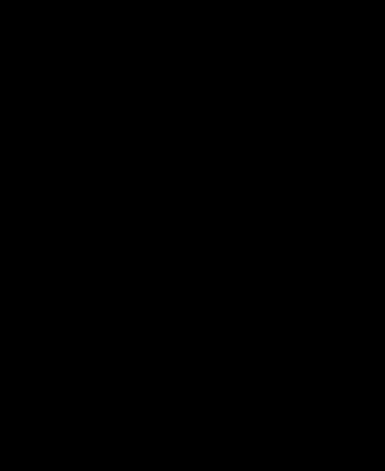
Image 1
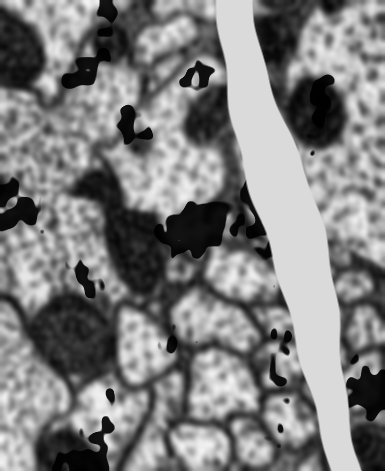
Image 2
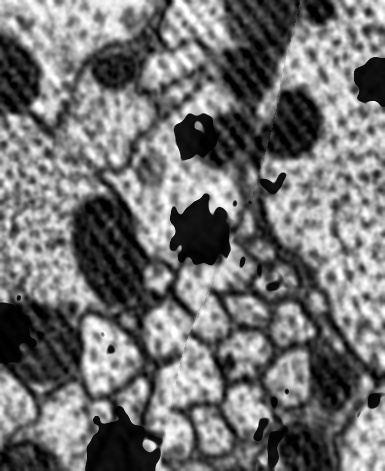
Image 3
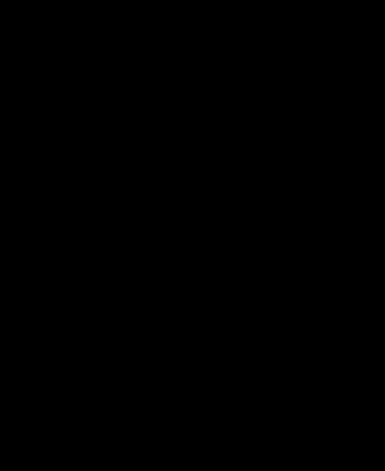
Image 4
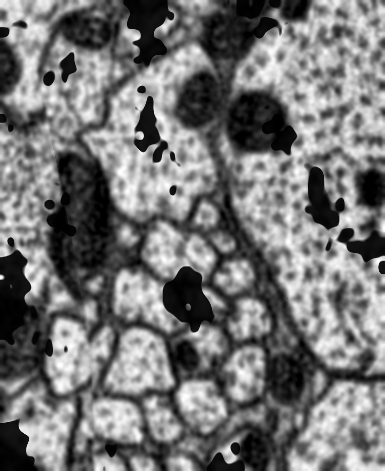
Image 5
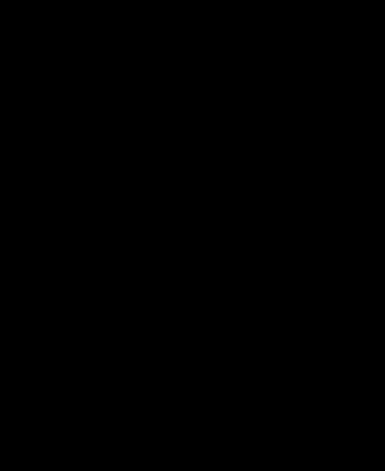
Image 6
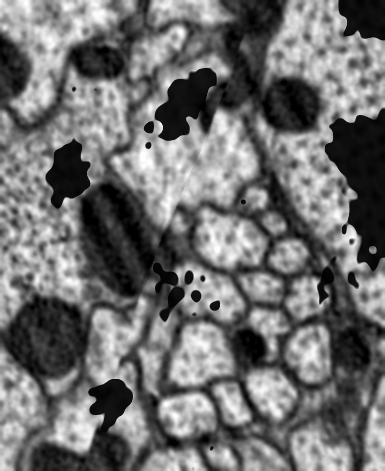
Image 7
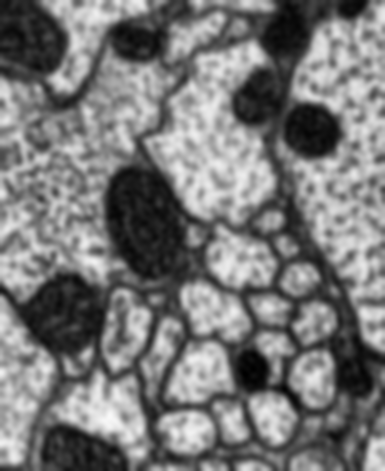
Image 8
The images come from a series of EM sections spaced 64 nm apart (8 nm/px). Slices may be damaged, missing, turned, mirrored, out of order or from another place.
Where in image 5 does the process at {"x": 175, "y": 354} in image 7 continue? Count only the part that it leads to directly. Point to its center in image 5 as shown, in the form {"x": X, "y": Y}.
{"x": 141, "y": 364}

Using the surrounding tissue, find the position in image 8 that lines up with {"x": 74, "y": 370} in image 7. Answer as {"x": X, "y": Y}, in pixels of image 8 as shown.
{"x": 90, "y": 349}

